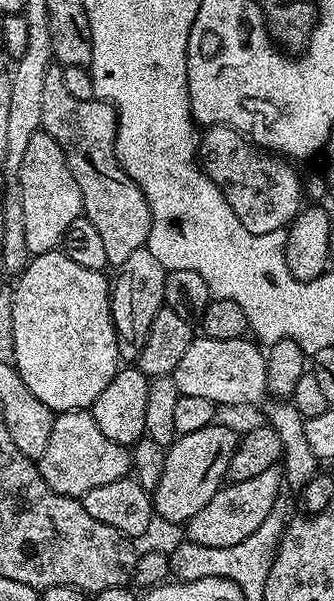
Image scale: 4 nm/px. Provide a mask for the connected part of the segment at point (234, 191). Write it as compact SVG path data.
M217 124L206 129L197 144L197 160L207 177L225 194L225 202L233 206L233 214L241 218L241 226L253 234L269 234L282 232L291 224L301 211L305 184L299 181L299 172L290 159L272 154L264 149L256 148L247 137L241 135L236 128L227 128Z

